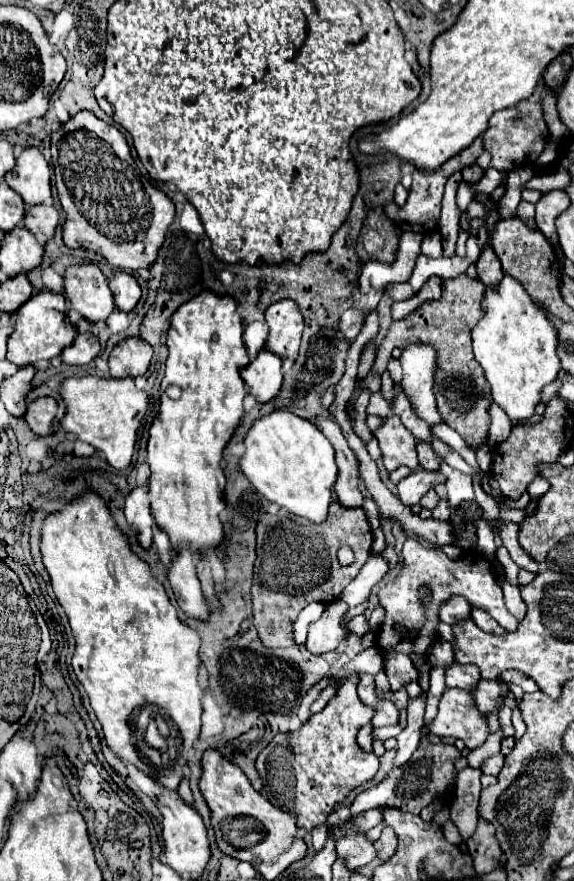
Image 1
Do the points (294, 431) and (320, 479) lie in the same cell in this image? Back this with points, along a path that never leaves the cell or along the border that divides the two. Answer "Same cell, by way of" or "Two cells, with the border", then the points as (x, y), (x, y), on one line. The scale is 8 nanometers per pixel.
Same cell, by way of (308, 453)

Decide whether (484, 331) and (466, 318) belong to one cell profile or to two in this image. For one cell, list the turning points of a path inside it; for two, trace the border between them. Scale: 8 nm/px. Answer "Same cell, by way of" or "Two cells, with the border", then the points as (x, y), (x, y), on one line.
Two cells, with the border (487, 286), (483, 292), (481, 302), (483, 317), (472, 329), (471, 338), (476, 361), (482, 366), (487, 384), (491, 387), (491, 398), (493, 401)

